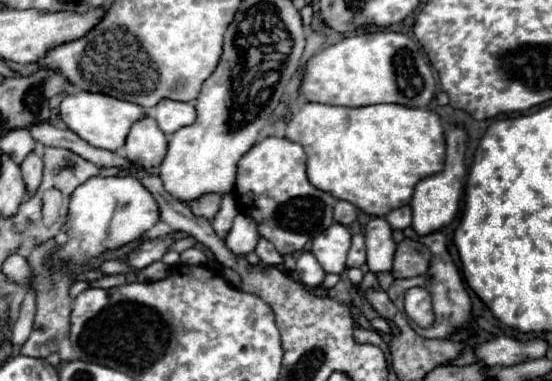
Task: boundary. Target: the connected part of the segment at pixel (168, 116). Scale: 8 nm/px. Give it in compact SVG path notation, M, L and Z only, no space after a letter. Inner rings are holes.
M162 99L154 109L152 109L154 119L158 121L158 127L170 135L176 133L180 127L190 125L196 119L196 109L194 103L180 103L180 101L172 101L172 99Z

